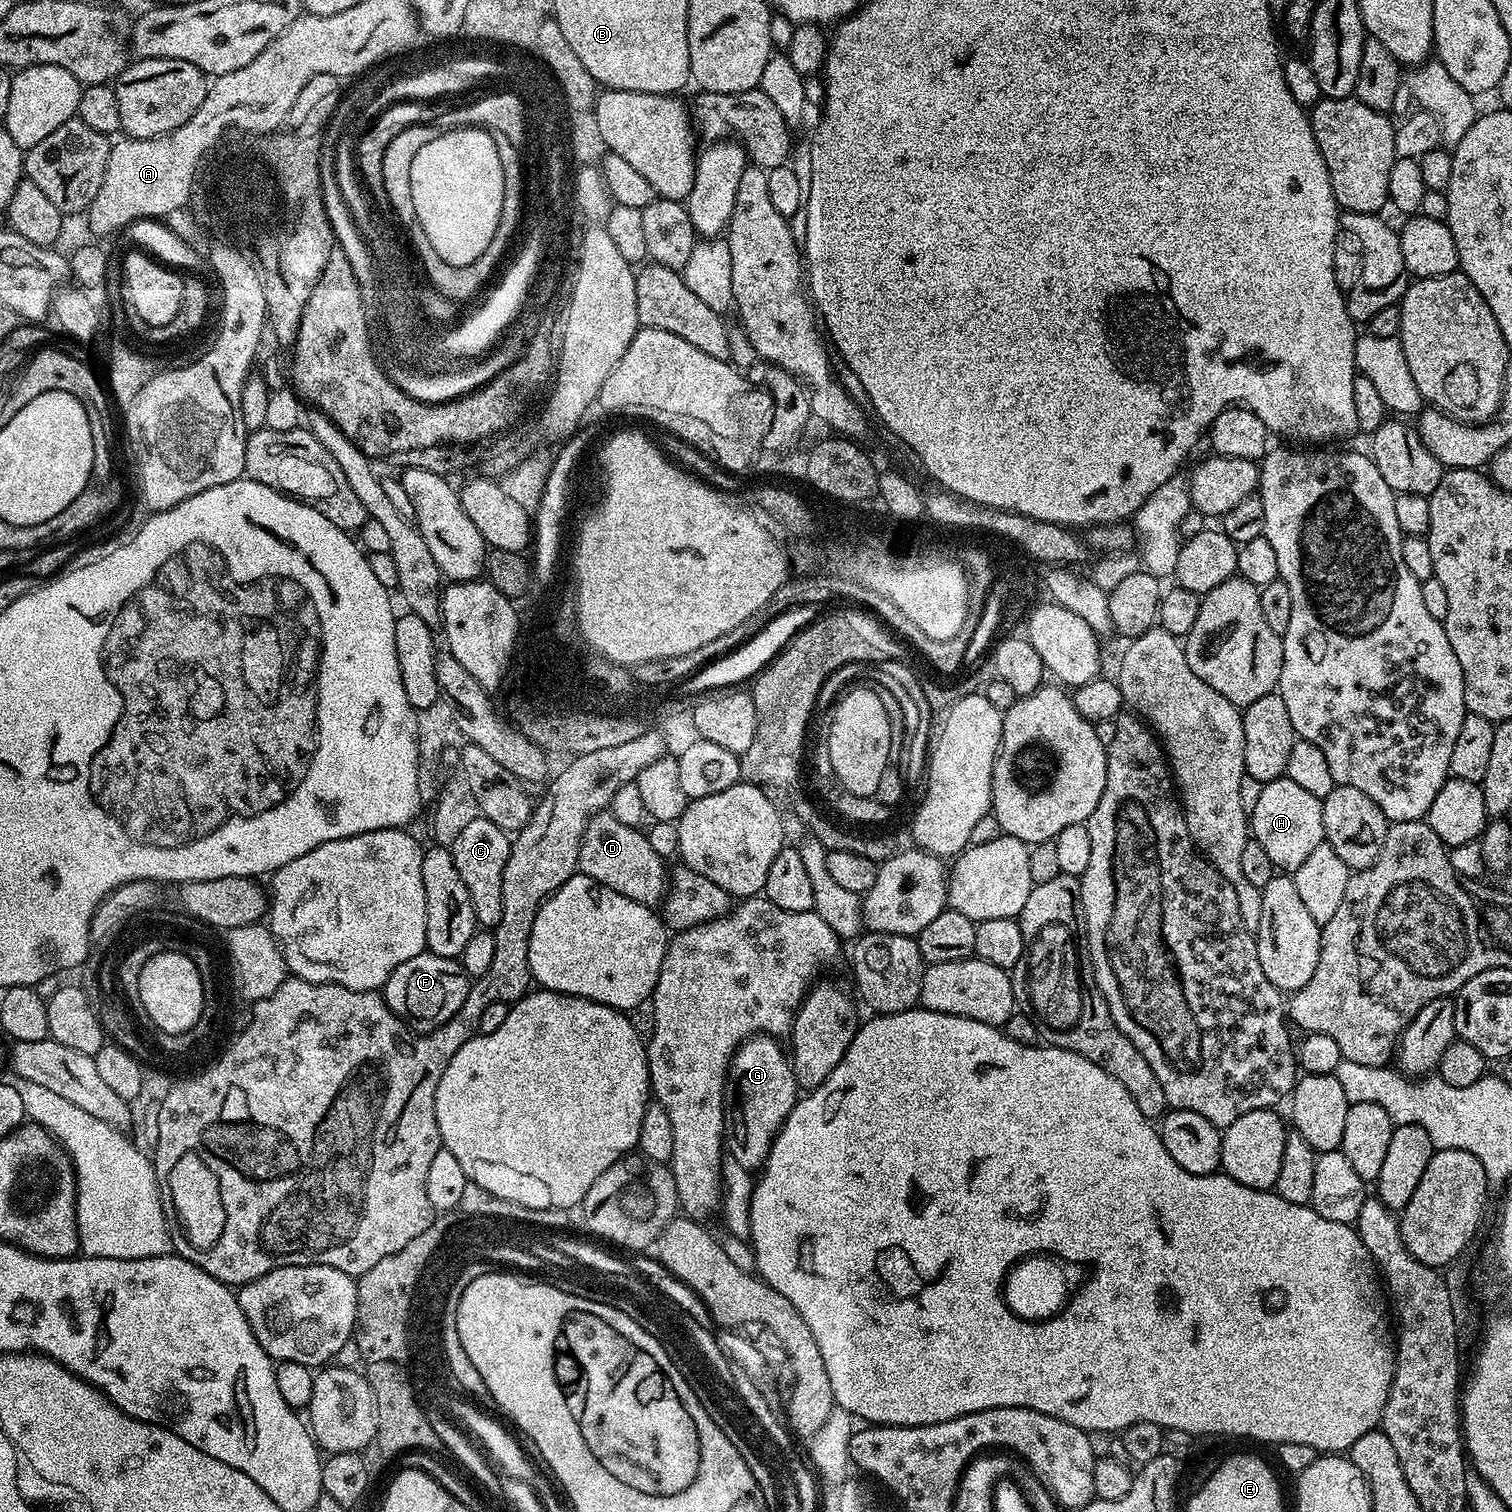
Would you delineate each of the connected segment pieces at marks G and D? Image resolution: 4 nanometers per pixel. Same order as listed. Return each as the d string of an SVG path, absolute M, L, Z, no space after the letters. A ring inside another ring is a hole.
M751 1036L732 1055L728 1082L724 1086L724 1142L727 1155L749 1173L763 1169L764 1163L784 1125L784 1119L796 1105L798 1085L792 1073L791 1059L773 1037Z
M608 810L588 819L580 847L579 871L594 878L594 882L610 886L610 890L618 890L618 894L639 904L656 906L663 901L670 883L670 872L667 867L664 869L664 864L665 857L654 854L647 835L640 828L618 822Z

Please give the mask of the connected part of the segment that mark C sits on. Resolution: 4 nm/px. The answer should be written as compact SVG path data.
M477 818L463 827L450 847L454 866L458 866L458 875L470 893L477 925L484 930L495 930L502 918L502 870L506 870L506 858L510 858L512 849L509 833L488 819Z

